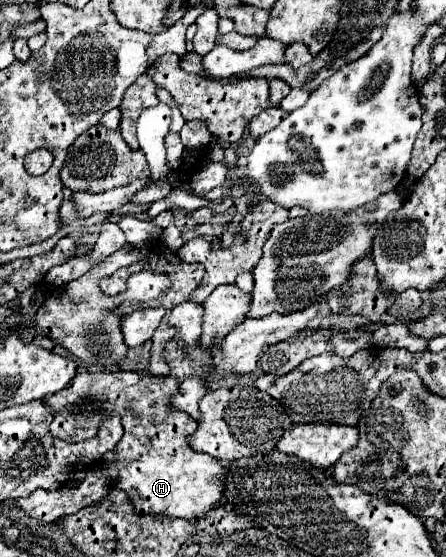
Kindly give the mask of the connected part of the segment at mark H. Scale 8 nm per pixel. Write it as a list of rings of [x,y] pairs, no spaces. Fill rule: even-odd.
[[[116,371],[116,373],[78,373],[60,393],[54,393],[44,399],[44,403],[52,409],[54,421],[50,425],[50,433],[56,439],[82,439],[94,437],[98,425],[110,415],[120,415],[124,421],[124,437],[120,439],[114,451],[108,451],[99,461],[99,468],[110,471],[112,479],[122,481],[116,483],[124,489],[134,505],[138,515],[162,515],[162,517],[182,517],[188,521],[196,521],[206,517],[222,499],[224,499],[224,481],[228,469],[220,465],[214,457],[204,453],[196,453],[188,445],[188,437],[196,431],[196,421],[186,417],[186,413],[172,409],[172,397],[178,393],[178,383],[174,377],[152,377],[138,371]]]

